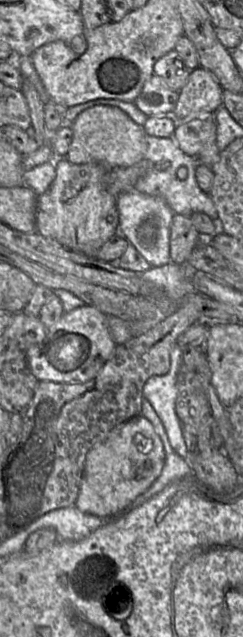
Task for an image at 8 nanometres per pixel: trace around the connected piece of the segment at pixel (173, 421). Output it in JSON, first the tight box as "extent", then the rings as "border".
{"extent":[143,344,193,465],"border":[[[174,344],[170,352],[170,367],[161,375],[151,376],[143,387],[143,396],[154,408],[159,417],[172,449],[191,465],[193,453],[187,451],[185,427],[175,410],[177,398],[177,375],[181,365],[183,351]]]}

